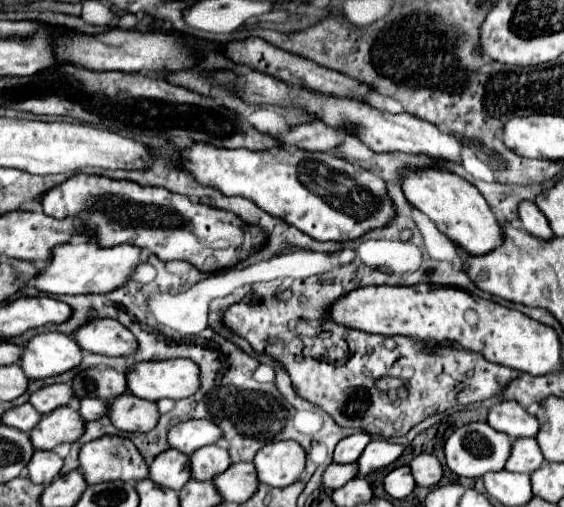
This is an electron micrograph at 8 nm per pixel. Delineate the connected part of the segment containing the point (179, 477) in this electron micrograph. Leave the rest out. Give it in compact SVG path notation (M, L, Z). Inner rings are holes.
M177 449L163 451L163 453L157 455L155 461L149 465L149 477L151 477L155 483L159 483L161 487L179 491L179 489L191 479L189 457L183 455L183 453L177 451Z

